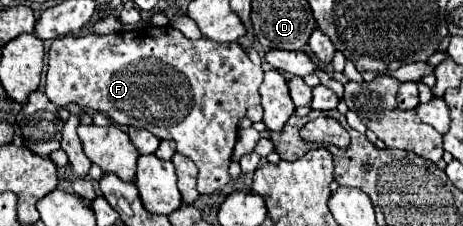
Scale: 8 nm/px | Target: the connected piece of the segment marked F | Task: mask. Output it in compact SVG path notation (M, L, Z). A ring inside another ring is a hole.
M165 25L111 35L65 35L55 39L49 47L45 93L57 107L77 103L83 109L107 115L117 125L133 125L151 131L159 139L173 139L177 151L189 157L199 169L197 191L201 195L211 195L231 181L229 163L237 141L237 121L245 117L247 107L259 105L261 81L263 69L249 61L239 43L217 43L211 39L191 41L175 27Z

